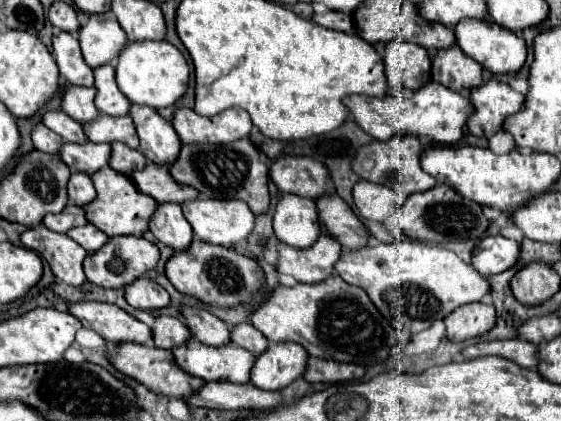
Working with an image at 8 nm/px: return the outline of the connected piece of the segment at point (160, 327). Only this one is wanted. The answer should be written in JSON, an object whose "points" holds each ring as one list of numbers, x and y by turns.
{"points":[[169,315,155,317,155,325,151,327,151,333,153,333,155,347,161,347,161,349,171,349,191,339,189,329,179,319]]}

